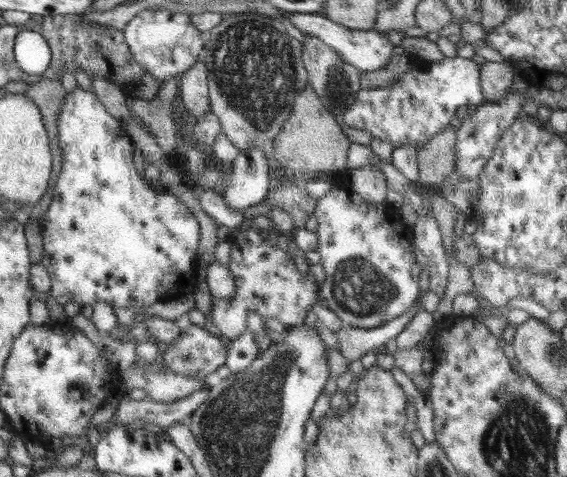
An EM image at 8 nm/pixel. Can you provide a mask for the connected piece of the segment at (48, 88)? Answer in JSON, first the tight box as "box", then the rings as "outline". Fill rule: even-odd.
{"box":[24,79,67,193],"outline":[[[43,79],[38,83],[30,84],[30,88],[24,93],[32,101],[38,101],[42,105],[42,113],[46,113],[46,125],[50,125],[50,137],[54,137],[54,177],[50,173],[47,192],[53,193],[56,181],[62,168],[62,153],[58,143],[58,114],[63,109],[63,101],[67,99],[66,91],[60,81],[56,79]]]}

